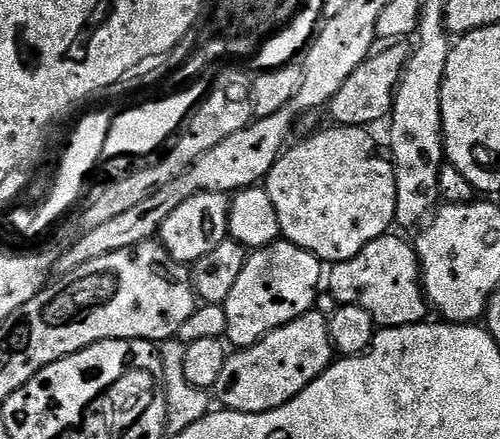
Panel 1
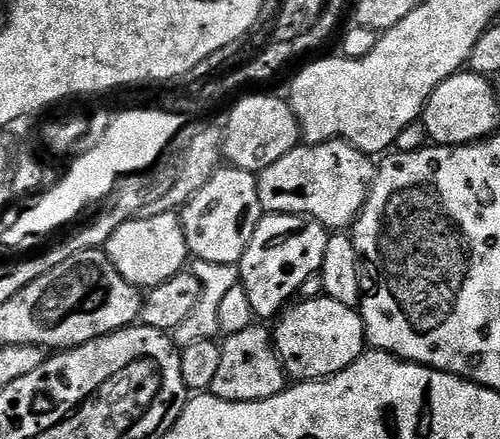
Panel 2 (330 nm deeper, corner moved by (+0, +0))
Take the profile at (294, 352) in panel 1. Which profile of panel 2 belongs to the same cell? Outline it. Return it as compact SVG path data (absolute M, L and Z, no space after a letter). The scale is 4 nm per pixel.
M253 326L242 330L242 334L223 337L222 362L212 383L211 395L234 402L254 402L274 398L284 391L286 373L272 342L272 332L260 327Z

